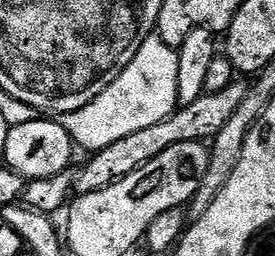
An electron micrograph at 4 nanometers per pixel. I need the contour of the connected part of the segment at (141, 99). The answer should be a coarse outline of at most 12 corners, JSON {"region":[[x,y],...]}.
{"region":[[154,34],[59,123],[92,154],[177,111],[177,49]]}

